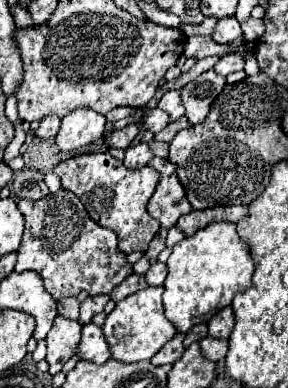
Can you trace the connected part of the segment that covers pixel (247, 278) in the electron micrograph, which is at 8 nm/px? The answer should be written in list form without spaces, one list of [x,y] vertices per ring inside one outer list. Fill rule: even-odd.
[[[213,223],[173,247],[167,259],[169,275],[165,279],[163,307],[165,317],[177,331],[187,333],[197,323],[207,323],[213,313],[231,305],[233,297],[251,283],[255,263],[249,245],[239,237],[233,223]]]

